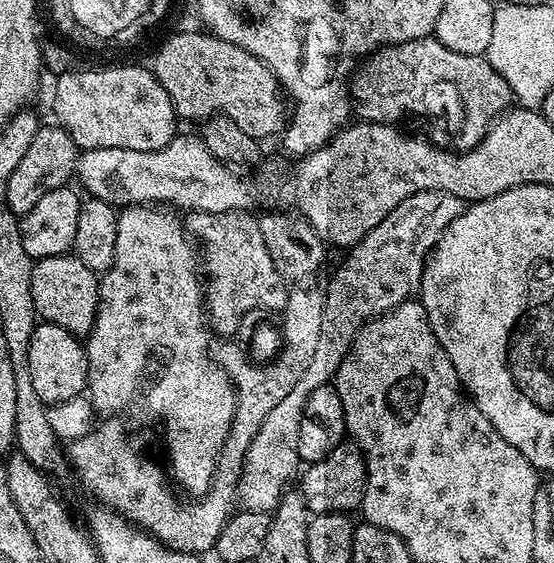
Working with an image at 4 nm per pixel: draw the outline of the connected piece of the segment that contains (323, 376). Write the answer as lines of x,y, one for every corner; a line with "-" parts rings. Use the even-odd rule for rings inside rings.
426,190
413,196
407,196
401,204
394,206
394,210
390,210
390,214
386,214
386,218
382,218
382,222
378,222
378,226
374,226
374,230
370,230
370,234
366,234
357,244
352,245
350,251
345,255
349,256
341,262
340,269
333,274
332,281
328,284
328,292
323,293
322,330
314,354
302,373
302,378
298,378
294,390
290,390
290,394
286,394
286,398
282,398
282,402
278,402
278,406
274,406
274,410
270,410
270,414
266,414
266,422
262,422
258,434
254,434
254,438
246,450
244,465
240,468
240,480
236,484
236,495
241,509
275,513
286,489
291,485
288,483
291,482
292,475
294,475
294,480
302,468
302,461
298,454
298,430
310,394
314,390
318,390
318,386
333,383
332,375
335,377
339,373
350,346
356,340
356,335
368,321
384,315
391,308
401,307
405,302
411,301
408,300
411,296
413,299
419,293
424,265
432,249
436,247
448,224
460,216
456,212
457,200
459,198
444,200
444,192
438,190

